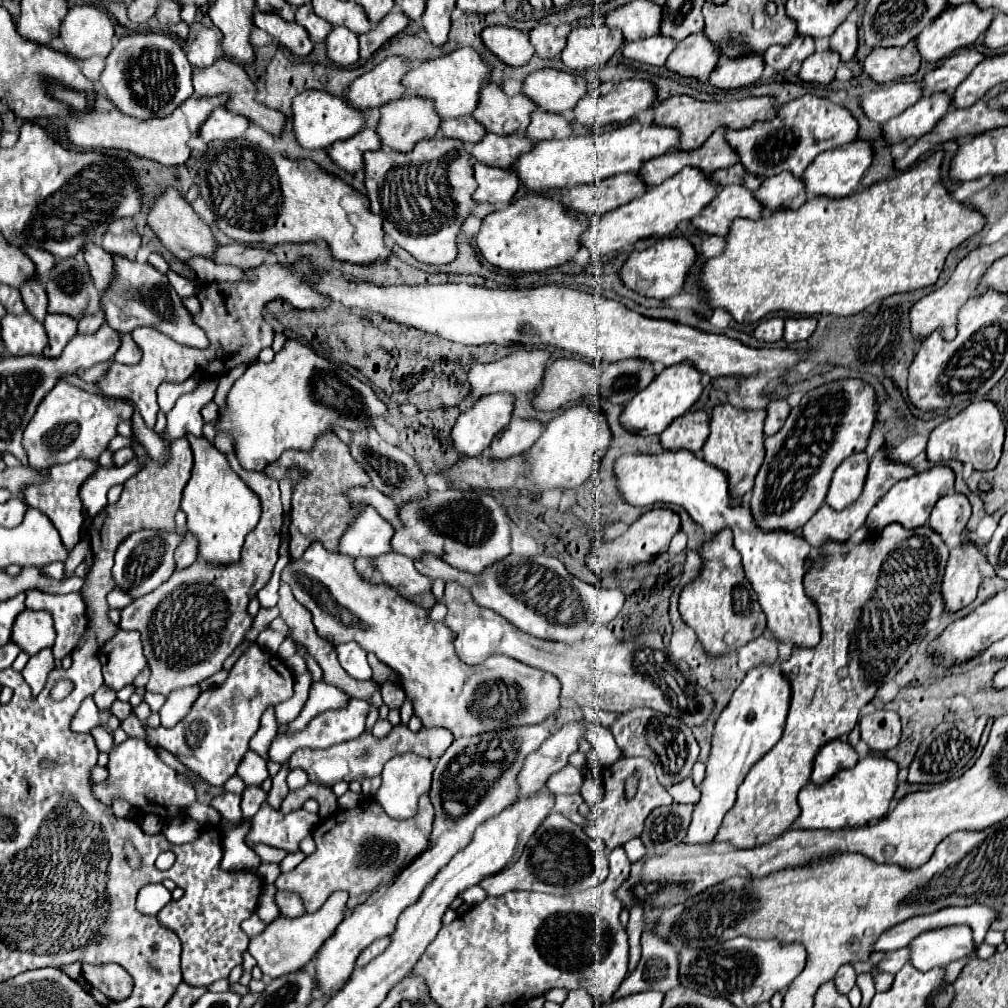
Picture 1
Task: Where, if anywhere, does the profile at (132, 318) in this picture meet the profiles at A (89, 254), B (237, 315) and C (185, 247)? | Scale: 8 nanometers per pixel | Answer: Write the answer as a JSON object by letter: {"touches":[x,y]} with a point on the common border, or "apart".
{"A":{"touches":[112,273]},"B":{"touches":[176,340]},"C":"apart"}

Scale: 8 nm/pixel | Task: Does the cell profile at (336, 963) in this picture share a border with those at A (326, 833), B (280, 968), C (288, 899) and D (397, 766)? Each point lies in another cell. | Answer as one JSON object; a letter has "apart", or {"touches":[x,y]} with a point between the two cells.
{"A":{"touches":[410,862]},"B":{"touches":[331,935]},"C":"apart","D":{"touches":[431,777]}}

